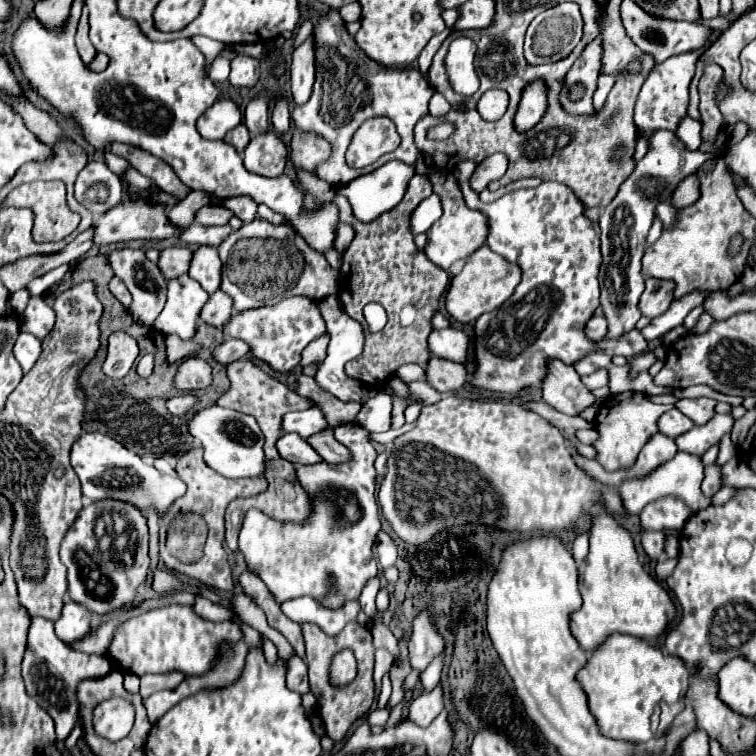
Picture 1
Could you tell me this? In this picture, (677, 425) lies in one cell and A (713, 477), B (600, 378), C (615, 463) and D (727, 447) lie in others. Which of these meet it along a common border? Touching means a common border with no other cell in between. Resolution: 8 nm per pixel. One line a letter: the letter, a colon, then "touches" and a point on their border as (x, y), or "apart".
A: apart
B: apart
C: touches (660, 416)
D: apart

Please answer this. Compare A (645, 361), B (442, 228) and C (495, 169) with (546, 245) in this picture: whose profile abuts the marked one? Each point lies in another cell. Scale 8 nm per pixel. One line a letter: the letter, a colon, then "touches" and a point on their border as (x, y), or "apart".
A: touches (638, 355)
B: touches (471, 208)
C: touches (469, 181)

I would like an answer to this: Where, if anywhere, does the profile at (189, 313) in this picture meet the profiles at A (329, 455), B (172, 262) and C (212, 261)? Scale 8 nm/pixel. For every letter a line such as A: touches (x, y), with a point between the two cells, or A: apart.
A: apart
B: touches (177, 275)
C: touches (198, 283)

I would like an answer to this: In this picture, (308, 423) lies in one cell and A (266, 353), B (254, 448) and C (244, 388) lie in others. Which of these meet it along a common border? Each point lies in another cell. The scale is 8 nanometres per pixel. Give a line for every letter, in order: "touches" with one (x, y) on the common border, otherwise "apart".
A: apart
B: apart
C: touches (289, 411)

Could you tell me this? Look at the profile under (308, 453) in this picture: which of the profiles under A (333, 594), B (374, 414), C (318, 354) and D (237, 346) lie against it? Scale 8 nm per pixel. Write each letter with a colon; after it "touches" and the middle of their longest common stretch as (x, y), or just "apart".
A: touches (308, 463)
B: apart
C: apart
D: apart

